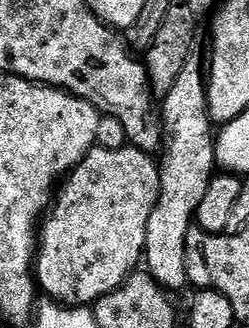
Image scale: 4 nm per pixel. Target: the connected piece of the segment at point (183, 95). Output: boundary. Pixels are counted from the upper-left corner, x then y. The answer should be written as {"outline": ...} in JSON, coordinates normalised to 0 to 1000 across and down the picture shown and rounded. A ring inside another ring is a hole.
{"outline":[[[771,162],[711,232],[675,290],[647,305],[655,457],[639,500],[639,598],[614,649],[598,649],[598,698],[582,698],[574,790],[582,823],[643,875],[699,893],[755,872],[743,808],[743,723],[783,680],[791,625],[839,579],[839,552],[871,530],[863,415],[847,348],[831,329],[823,180]]]}

